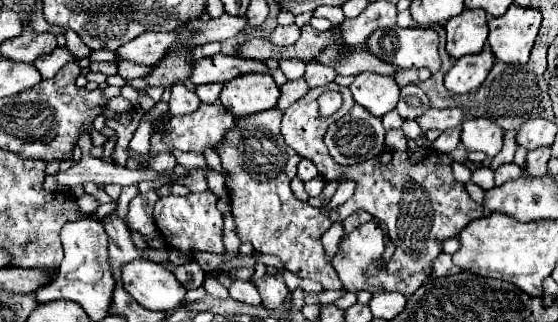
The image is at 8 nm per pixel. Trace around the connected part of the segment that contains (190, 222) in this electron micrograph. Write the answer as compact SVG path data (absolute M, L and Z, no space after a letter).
M207 189L203 193L189 193L187 197L167 195L161 197L153 211L155 225L163 235L167 247L177 249L185 255L193 251L207 251L207 253L225 253L223 245L223 213L217 209L217 197Z

